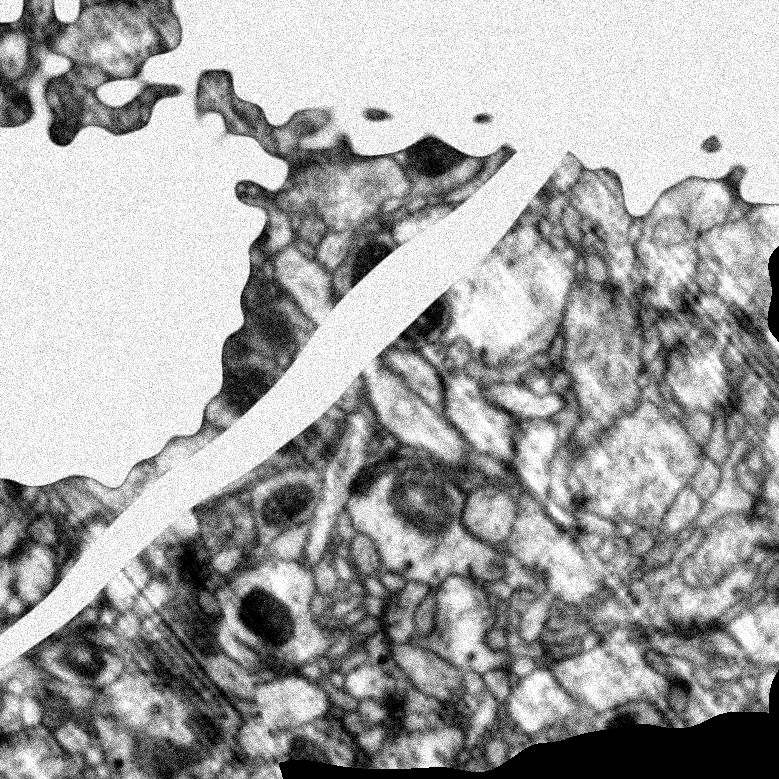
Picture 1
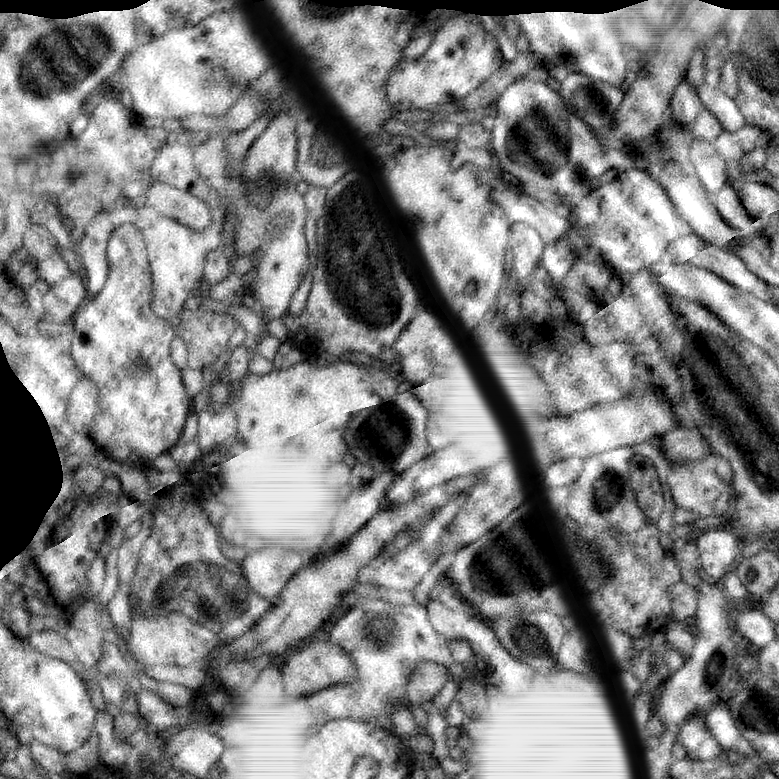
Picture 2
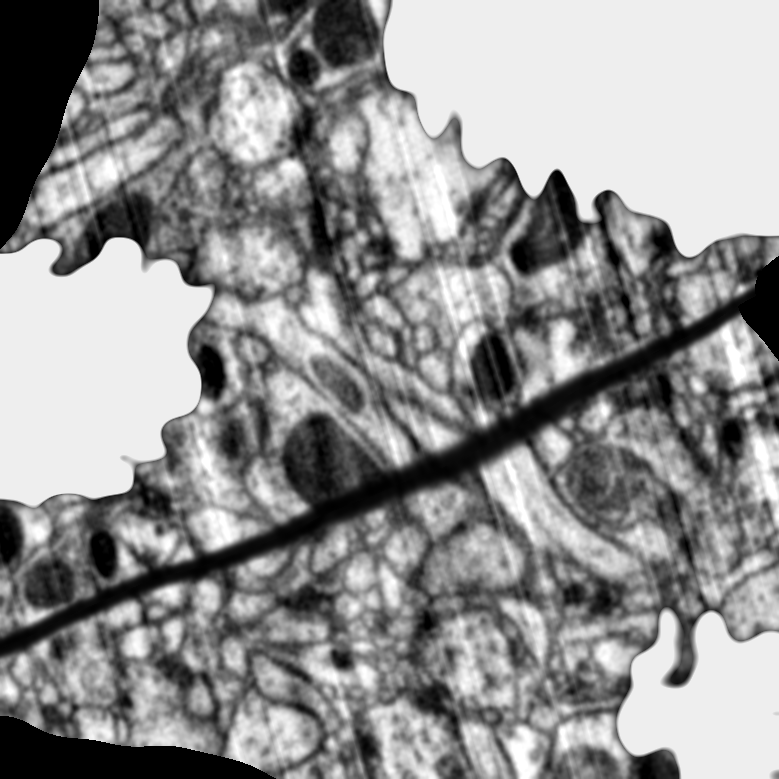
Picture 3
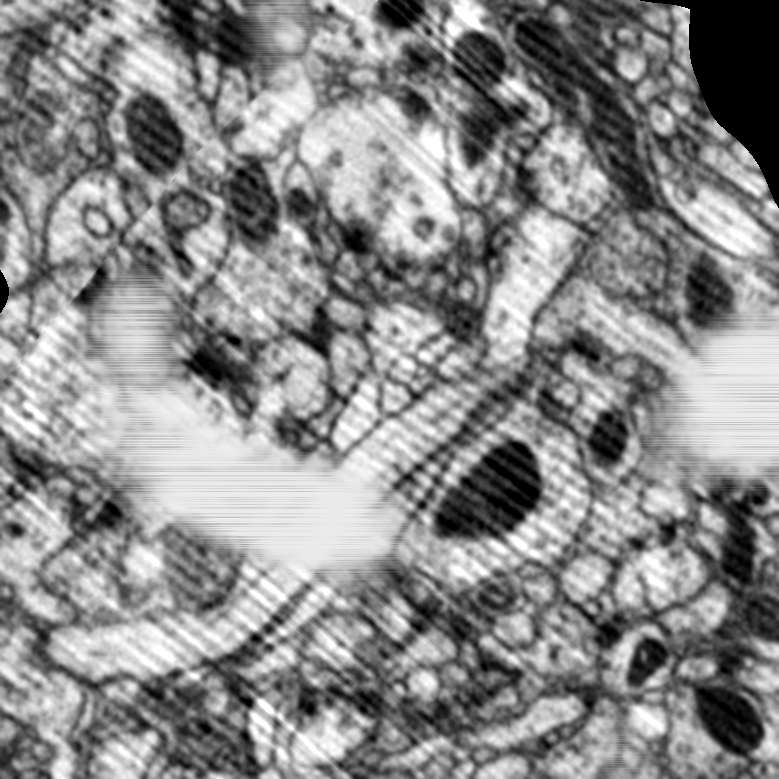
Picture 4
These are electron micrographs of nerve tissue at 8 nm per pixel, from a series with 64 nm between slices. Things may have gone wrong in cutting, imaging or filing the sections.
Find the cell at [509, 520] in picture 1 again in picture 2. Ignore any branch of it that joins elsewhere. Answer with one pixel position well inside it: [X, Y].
[322, 665]

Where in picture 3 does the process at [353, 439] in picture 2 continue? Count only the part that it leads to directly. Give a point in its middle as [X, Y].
[485, 362]

